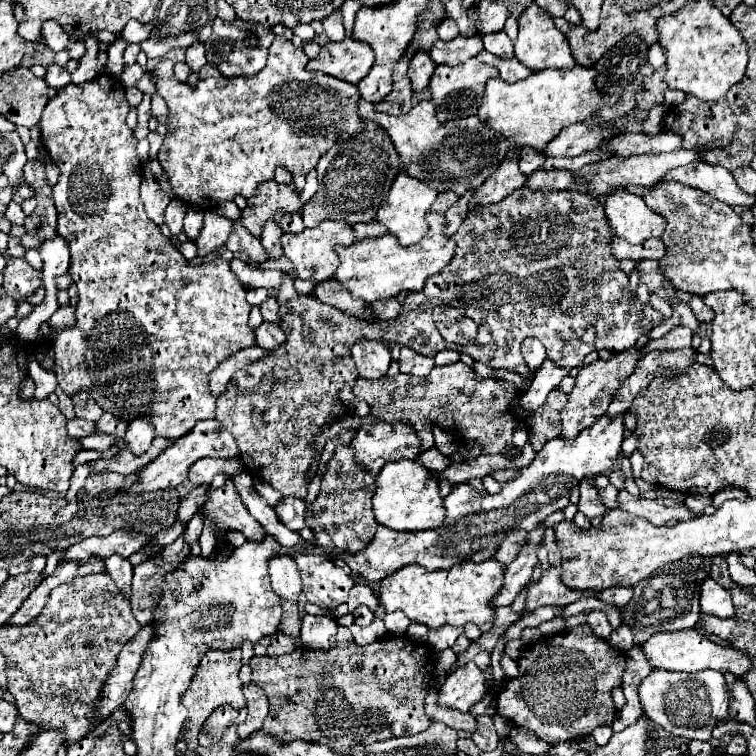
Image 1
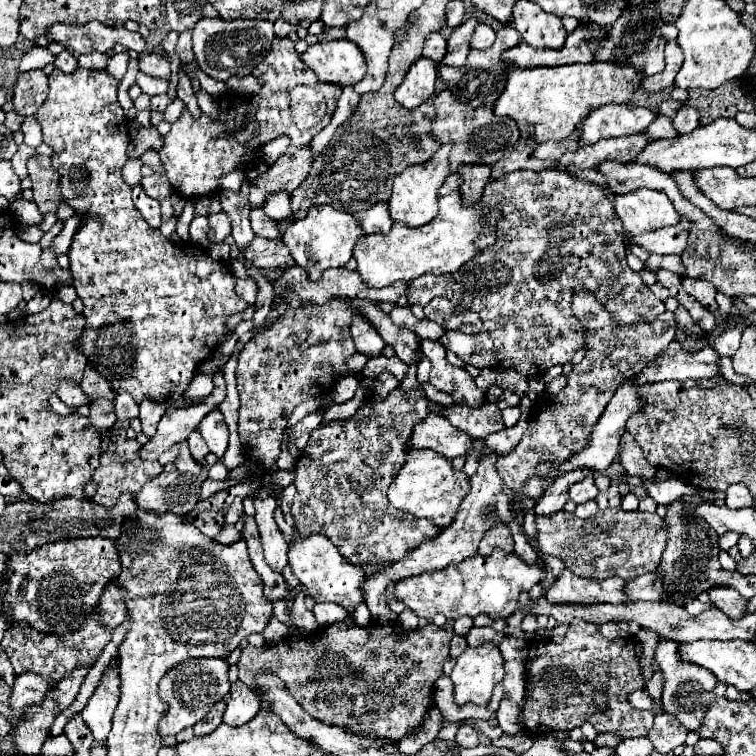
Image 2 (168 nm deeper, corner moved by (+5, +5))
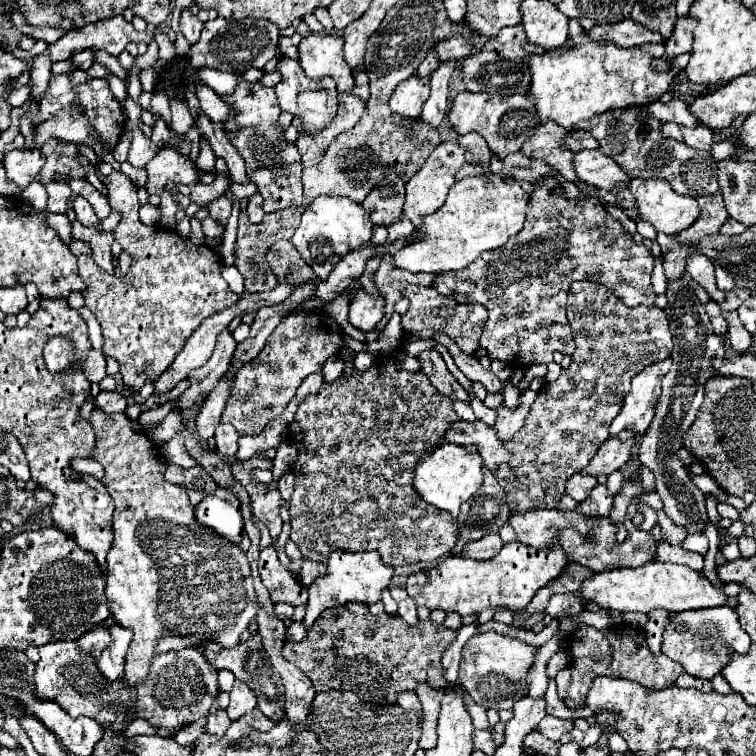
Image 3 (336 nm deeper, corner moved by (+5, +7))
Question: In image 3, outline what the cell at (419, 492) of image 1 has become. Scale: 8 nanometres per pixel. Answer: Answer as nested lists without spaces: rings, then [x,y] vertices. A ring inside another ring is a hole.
[[[442,443],[434,453],[424,457],[416,465],[414,489],[426,503],[448,511],[452,517],[458,517],[460,505],[468,501],[482,485],[482,467],[484,467],[484,461],[476,451],[470,453],[462,445]]]

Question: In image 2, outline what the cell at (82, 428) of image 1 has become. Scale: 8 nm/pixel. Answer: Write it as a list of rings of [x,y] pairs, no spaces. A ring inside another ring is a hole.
[[[98,401],[98,403],[92,403],[90,405],[90,415],[88,415],[92,427],[100,433],[100,431],[106,431],[110,429],[114,423],[116,423],[116,415],[114,415],[114,405],[112,401]]]

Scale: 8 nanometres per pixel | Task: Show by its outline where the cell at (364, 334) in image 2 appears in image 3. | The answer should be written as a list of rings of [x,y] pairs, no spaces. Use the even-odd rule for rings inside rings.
[[[360,287],[350,303],[350,323],[362,333],[374,331],[384,317],[384,305],[384,295],[370,295]]]

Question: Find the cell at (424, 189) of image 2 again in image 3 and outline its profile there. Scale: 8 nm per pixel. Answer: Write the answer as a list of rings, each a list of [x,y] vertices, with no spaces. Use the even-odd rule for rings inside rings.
[[[440,143],[430,159],[426,161],[426,165],[406,183],[406,201],[404,201],[404,215],[414,223],[414,227],[420,227],[422,225],[422,219],[434,211],[438,211],[444,201],[446,201],[446,195],[448,191],[452,189],[452,185],[456,183],[456,173],[460,171],[460,167],[464,165],[464,149],[458,147],[456,143]]]

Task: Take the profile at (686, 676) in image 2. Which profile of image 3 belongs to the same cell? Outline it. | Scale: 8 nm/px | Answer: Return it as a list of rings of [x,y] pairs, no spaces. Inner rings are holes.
[[[722,605],[722,607],[704,607],[704,609],[688,609],[672,613],[664,625],[662,633],[662,653],[670,657],[672,661],[680,663],[686,673],[700,677],[700,679],[712,679],[716,673],[720,673],[726,663],[730,663],[730,649],[740,654],[746,654],[750,649],[750,635],[742,629],[738,621],[736,609]],[[684,617],[696,617],[696,621],[686,621],[688,631],[678,633],[674,629],[676,623],[684,623]]]

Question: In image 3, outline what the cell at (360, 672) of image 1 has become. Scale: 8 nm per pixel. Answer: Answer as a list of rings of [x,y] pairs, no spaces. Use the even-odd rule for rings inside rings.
[[[348,601],[344,605],[322,611],[316,627],[300,641],[288,641],[282,649],[284,659],[298,665],[312,681],[318,693],[342,689],[366,693],[378,703],[396,703],[400,691],[414,689],[418,681],[428,681],[436,689],[448,689],[442,669],[442,653],[456,639],[456,631],[430,619],[418,621],[410,627],[398,615],[374,617],[366,605]]]

